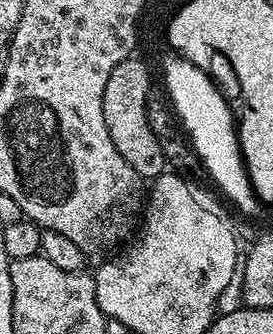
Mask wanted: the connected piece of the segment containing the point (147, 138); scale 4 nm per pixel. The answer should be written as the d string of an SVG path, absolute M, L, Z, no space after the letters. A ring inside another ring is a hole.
M132 55L127 60L117 63L113 67L113 75L109 75L109 83L105 83L105 125L109 139L113 139L113 147L121 151L121 159L133 167L133 171L143 179L154 179L161 176L168 168L169 157L161 147L160 136L154 133L151 125L151 113L149 112L149 100L147 96L151 93L151 79L153 83L153 73L147 70L147 65L143 61L138 61L138 56Z

